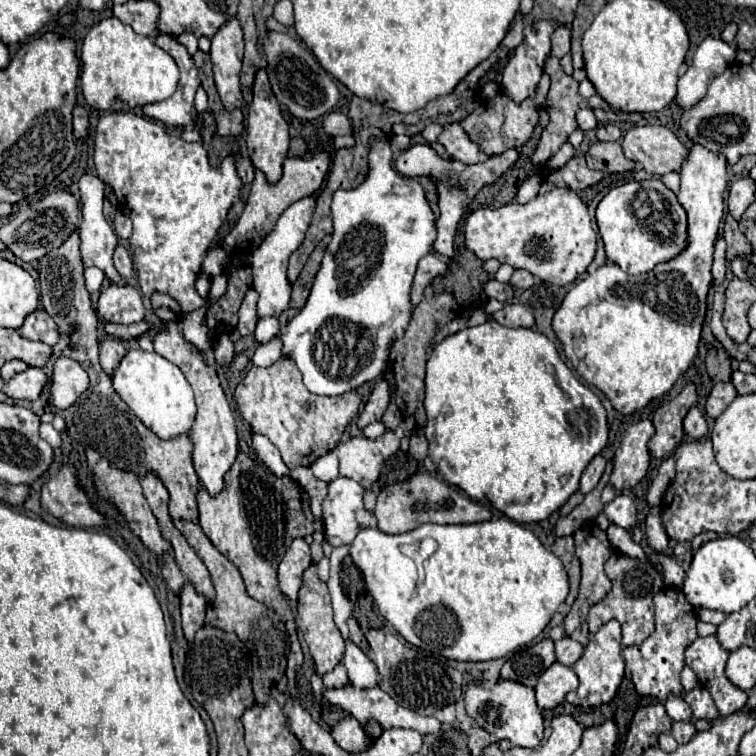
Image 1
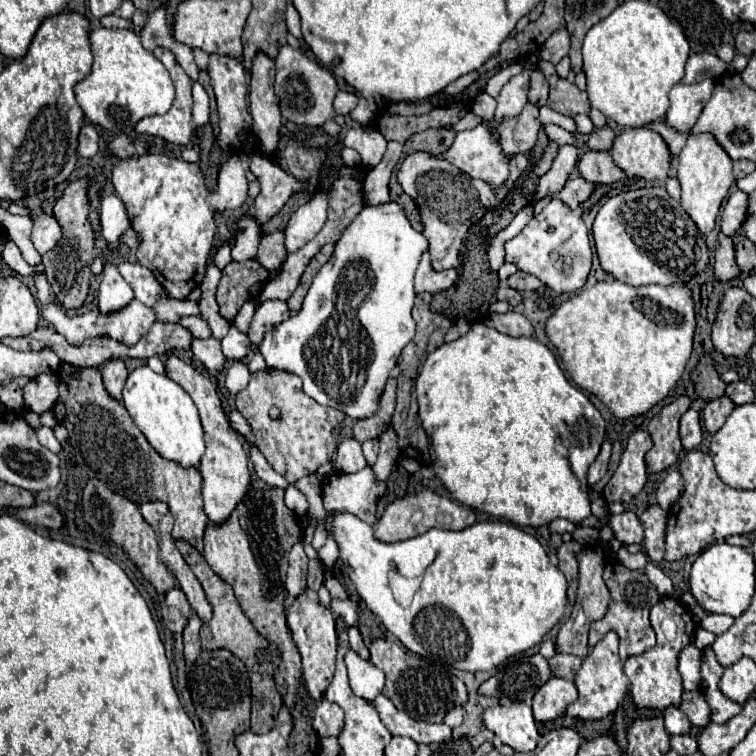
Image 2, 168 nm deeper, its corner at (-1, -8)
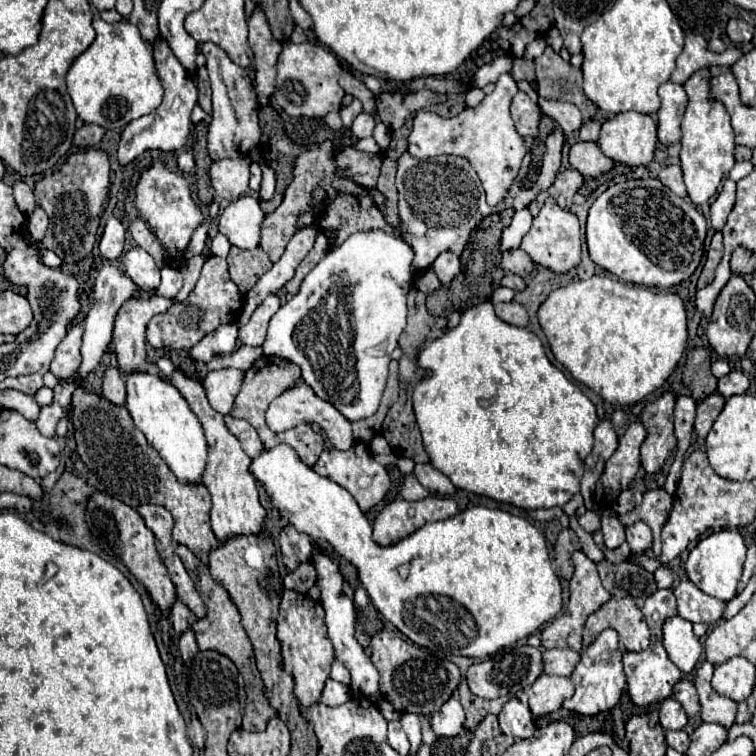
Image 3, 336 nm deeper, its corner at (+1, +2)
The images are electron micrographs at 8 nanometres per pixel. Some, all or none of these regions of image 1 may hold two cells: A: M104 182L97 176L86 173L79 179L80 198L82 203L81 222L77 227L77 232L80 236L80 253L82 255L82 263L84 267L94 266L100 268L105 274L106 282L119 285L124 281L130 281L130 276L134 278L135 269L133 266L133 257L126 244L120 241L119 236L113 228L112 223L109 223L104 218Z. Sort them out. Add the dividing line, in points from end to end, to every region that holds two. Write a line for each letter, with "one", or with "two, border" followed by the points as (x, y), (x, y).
A: two, border (120, 241), (113, 251), (112, 262), (116, 271), (124, 280)

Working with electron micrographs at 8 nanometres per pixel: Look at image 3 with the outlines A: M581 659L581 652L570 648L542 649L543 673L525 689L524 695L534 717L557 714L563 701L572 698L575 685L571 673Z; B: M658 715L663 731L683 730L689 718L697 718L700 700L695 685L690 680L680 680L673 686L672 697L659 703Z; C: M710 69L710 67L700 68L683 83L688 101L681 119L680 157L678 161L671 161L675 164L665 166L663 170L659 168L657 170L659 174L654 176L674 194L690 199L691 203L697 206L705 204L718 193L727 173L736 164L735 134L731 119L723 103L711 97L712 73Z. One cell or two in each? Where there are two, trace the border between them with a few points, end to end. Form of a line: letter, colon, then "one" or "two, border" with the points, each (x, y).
A: two, border (542, 674), (556, 675), (570, 677)
B: two, border (672, 696), (681, 707), (689, 717)
C: two, border (678, 160), (683, 179), (687, 197)

